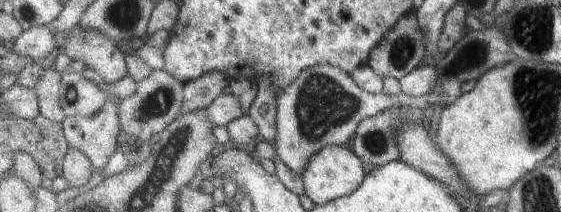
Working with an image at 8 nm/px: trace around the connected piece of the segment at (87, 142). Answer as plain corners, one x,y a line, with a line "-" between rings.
109,99
109,103
99,115
89,118
67,116
62,122
70,149
87,155
97,172
107,167
111,155
117,149
122,129
119,105
117,101

